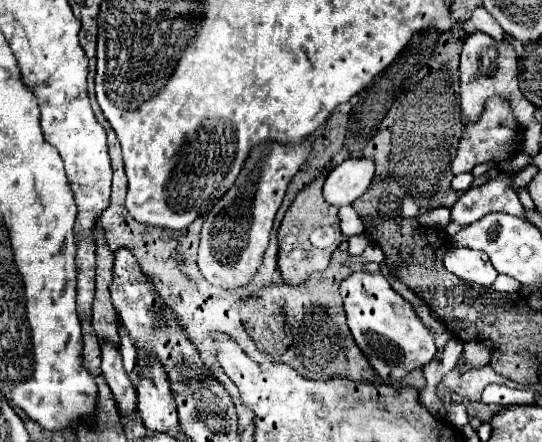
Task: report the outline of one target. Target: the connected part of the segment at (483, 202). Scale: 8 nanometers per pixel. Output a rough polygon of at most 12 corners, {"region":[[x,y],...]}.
{"region":[[516,170],[500,172],[464,192],[452,220],[468,226],[488,212],[522,218],[512,186]]}

